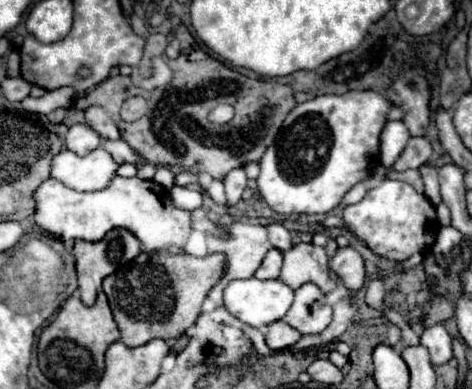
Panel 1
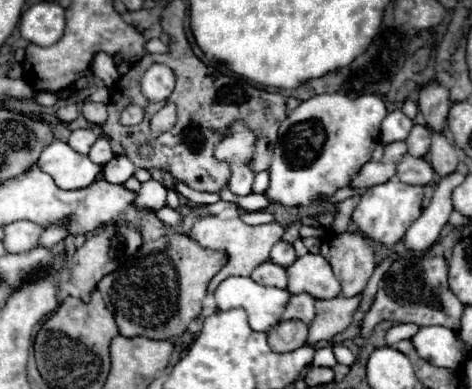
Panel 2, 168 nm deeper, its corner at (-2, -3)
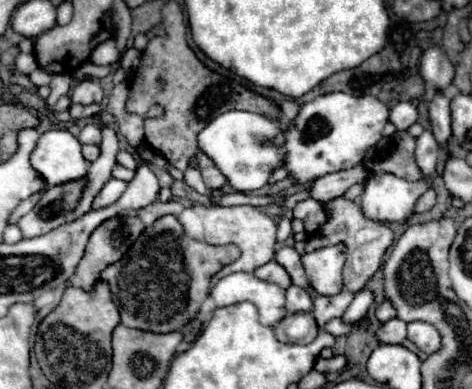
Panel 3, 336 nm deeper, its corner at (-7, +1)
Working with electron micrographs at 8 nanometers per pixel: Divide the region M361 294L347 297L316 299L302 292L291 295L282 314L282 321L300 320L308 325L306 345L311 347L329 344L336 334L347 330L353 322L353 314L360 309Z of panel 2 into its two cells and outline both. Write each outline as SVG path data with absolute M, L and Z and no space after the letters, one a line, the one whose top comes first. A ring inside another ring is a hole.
M307 292L291 295L290 302L283 311L282 321L300 320L305 325L311 325L316 316L315 303L316 298Z
M361 294L347 297L339 295L335 298L316 299L316 316L308 325L306 345L311 347L329 344L336 334L347 330L353 322L353 314L360 309Z

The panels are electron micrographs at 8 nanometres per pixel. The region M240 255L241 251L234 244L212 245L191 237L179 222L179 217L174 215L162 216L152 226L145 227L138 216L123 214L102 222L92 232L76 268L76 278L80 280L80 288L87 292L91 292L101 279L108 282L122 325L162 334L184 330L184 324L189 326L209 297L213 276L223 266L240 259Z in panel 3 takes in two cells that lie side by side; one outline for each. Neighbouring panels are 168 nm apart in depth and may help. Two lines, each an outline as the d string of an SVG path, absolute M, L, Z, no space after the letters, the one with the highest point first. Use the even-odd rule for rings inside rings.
M123 214L102 222L88 239L84 255L76 268L76 278L80 280L80 288L91 292L98 281L101 280L101 272L113 262L118 262L124 256L124 253L129 250L129 246L136 242L143 230L145 230L145 224L138 216Z
M166 215L158 218L152 226L145 227L136 242L129 246L124 256L101 272L101 279L108 282L113 301L117 305L121 324L127 328L169 333L184 330L196 318L202 303L209 297L211 279L223 268L240 259L241 251L234 244L212 245L189 235L179 217Z

